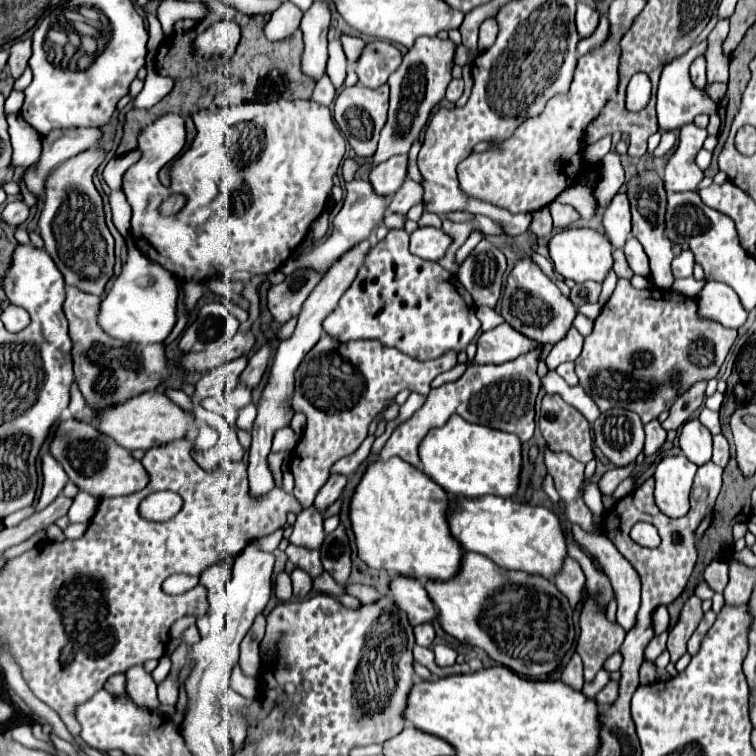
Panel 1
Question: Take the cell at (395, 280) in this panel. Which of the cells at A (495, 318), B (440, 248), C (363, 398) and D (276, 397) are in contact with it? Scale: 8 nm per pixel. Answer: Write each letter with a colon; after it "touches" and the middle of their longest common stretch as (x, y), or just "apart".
A: touches (478, 318)
B: touches (418, 255)
C: touches (390, 346)
D: touches (346, 290)

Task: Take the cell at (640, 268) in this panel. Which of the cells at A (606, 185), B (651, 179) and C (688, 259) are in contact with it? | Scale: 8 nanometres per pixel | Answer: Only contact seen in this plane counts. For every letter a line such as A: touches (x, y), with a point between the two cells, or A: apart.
A: apart
B: touches (645, 252)
C: apart

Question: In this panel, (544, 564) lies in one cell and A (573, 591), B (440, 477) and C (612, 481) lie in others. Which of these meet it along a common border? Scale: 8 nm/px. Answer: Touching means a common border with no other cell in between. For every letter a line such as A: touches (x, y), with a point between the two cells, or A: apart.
A: touches (562, 569)
B: touches (481, 497)
C: apart

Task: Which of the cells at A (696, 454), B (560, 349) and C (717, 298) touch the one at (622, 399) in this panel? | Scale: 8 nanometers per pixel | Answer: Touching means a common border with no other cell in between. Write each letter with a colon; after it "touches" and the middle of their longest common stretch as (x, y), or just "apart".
A: apart
B: touches (581, 349)
C: touches (711, 319)

